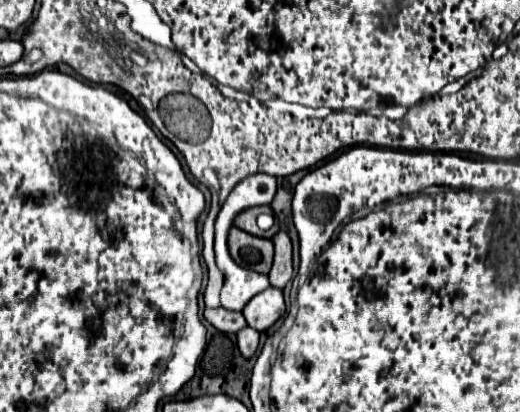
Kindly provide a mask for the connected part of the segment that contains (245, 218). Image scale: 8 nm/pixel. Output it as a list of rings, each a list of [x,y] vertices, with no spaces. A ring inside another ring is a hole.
[[[252,207],[252,209],[246,209],[244,213],[240,213],[240,217],[236,217],[234,225],[250,235],[256,235],[256,237],[266,237],[266,239],[272,239],[274,237],[274,231],[262,231],[258,225],[256,225],[256,217],[260,213],[272,213],[270,207]]]

